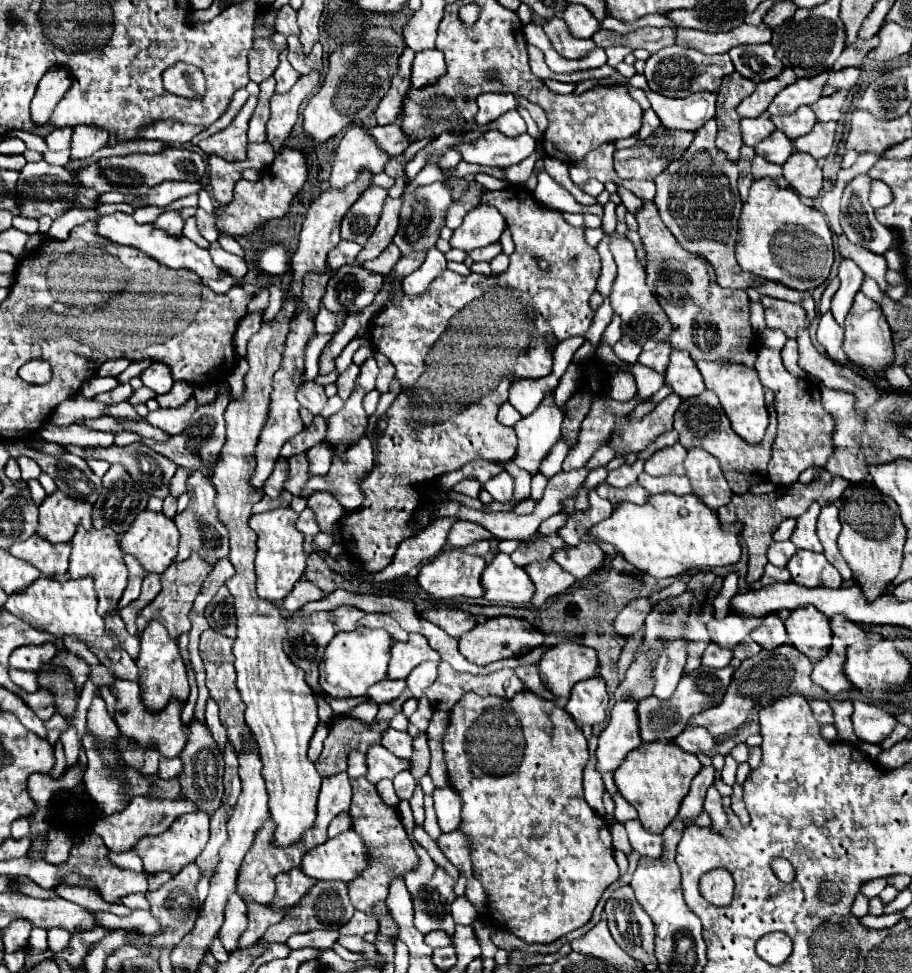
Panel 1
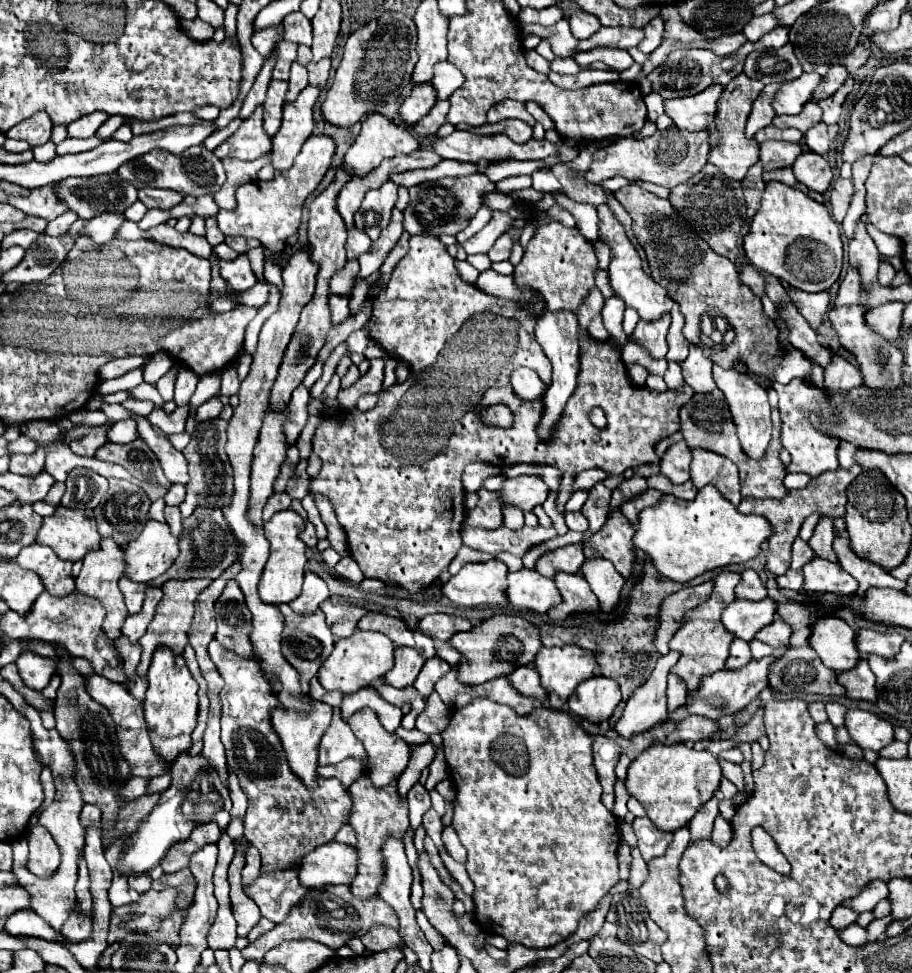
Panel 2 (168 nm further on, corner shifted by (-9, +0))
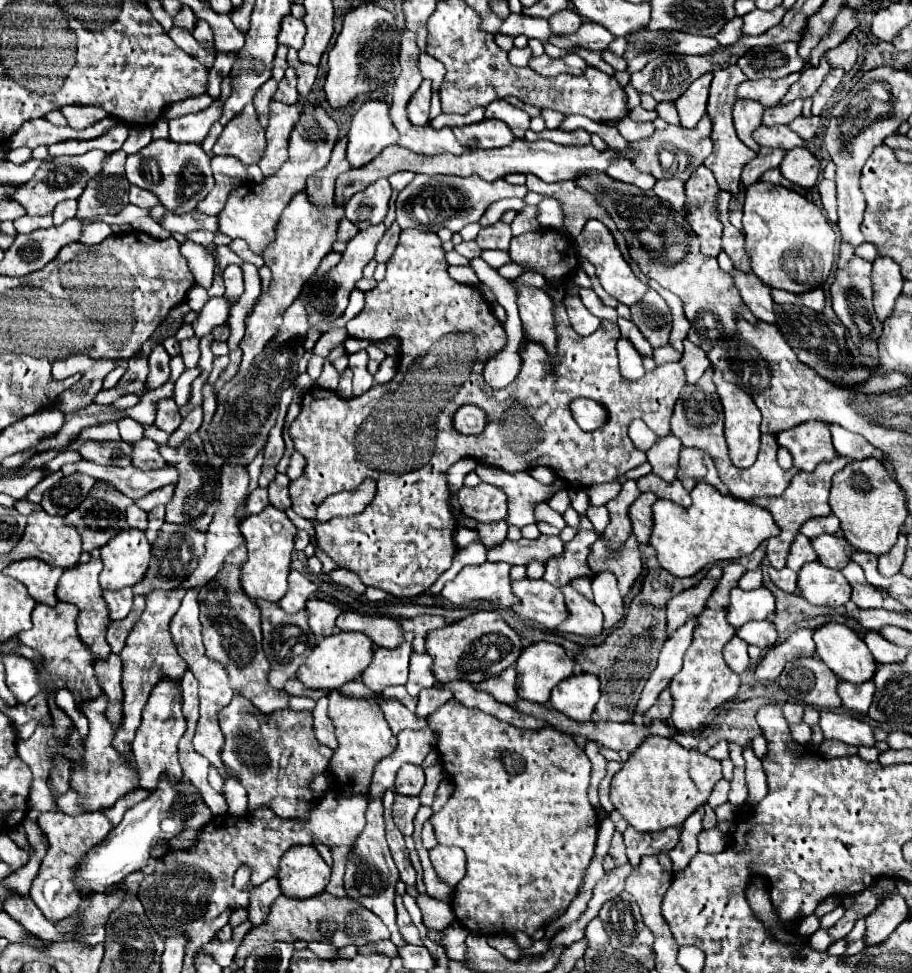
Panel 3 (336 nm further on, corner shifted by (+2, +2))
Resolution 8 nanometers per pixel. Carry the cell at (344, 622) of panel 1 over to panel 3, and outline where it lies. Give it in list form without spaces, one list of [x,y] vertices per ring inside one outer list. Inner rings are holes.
[[[309,599],[307,601],[309,611],[309,627],[315,635],[329,637],[335,633],[335,617],[339,617],[341,607],[323,599]]]

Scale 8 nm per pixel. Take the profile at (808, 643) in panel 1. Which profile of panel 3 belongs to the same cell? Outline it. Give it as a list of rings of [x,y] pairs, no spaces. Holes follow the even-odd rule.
[[[825,623],[813,633],[817,655],[841,679],[849,683],[871,681],[877,671],[877,661],[863,639],[841,623]]]

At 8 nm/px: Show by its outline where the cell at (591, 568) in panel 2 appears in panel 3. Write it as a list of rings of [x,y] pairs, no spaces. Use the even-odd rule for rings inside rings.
[[[603,571],[597,573],[591,579],[593,585],[593,595],[595,595],[595,603],[601,607],[603,615],[605,615],[605,629],[611,629],[613,625],[617,625],[623,615],[625,615],[625,607],[623,607],[623,597],[617,589],[617,581],[615,575]]]

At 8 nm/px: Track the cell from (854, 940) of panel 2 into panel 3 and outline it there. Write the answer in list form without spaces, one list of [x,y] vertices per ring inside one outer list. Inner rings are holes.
[[[823,929],[815,931],[815,933],[809,937],[809,941],[807,941],[807,945],[809,945],[813,951],[825,951],[831,943],[833,943],[831,937],[829,937],[827,931],[823,931]]]

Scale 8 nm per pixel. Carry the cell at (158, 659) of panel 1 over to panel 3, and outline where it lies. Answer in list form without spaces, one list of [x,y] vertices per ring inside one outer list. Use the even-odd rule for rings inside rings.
[[[159,681],[151,695],[149,701],[143,709],[143,721],[135,733],[133,739],[133,757],[135,757],[135,767],[139,771],[139,789],[153,791],[159,777],[167,775],[169,783],[175,787],[175,781],[183,779],[183,771],[177,759],[177,743],[185,733],[185,717],[181,713],[181,687],[175,681]]]

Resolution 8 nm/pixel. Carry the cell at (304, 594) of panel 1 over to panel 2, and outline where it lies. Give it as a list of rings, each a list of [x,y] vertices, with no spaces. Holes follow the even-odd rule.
[[[312,571],[306,573],[304,577],[304,587],[302,587],[302,593],[300,597],[296,597],[290,607],[296,611],[296,613],[314,613],[322,601],[330,599],[330,591],[326,587],[326,583]]]

